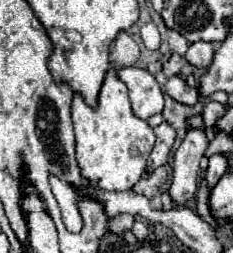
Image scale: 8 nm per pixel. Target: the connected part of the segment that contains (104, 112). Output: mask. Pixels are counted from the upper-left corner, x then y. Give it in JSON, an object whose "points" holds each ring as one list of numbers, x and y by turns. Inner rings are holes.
{"points":[[114,69,106,73,96,109,88,107,82,97,74,95,72,121,76,131,76,161,82,177,104,191,132,189,146,171,146,159,154,147,154,131,146,121,132,113,128,89,116,77]]}

